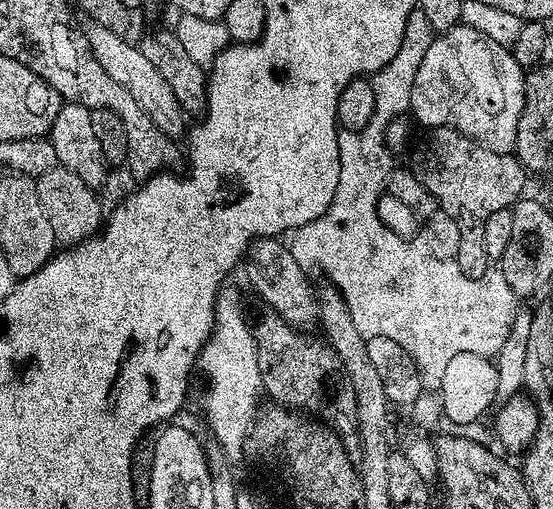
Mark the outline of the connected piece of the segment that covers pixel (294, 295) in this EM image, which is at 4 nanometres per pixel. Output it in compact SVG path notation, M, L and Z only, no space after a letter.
M278 237L256 238L251 243L246 255L247 274L255 285L255 290L272 306L274 313L293 328L303 328L306 322L315 322L317 318L317 298L311 295L311 286L307 283L308 271L299 267L293 260L290 249L283 246Z

